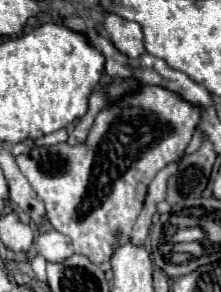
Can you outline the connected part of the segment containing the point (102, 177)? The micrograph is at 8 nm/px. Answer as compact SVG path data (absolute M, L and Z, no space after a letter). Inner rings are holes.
M139 83L137 89L107 103L99 111L85 143L73 147L69 147L67 143L33 147L31 153L17 157L17 165L45 203L45 215L53 229L65 233L73 241L75 253L89 257L95 265L101 265L111 259L111 253L115 253L119 245L125 245L129 241L151 179L157 175L157 171L183 155L193 133L197 131L201 115L203 109L199 109L199 105L183 101L179 93L171 93L169 89L163 89L159 85Z

